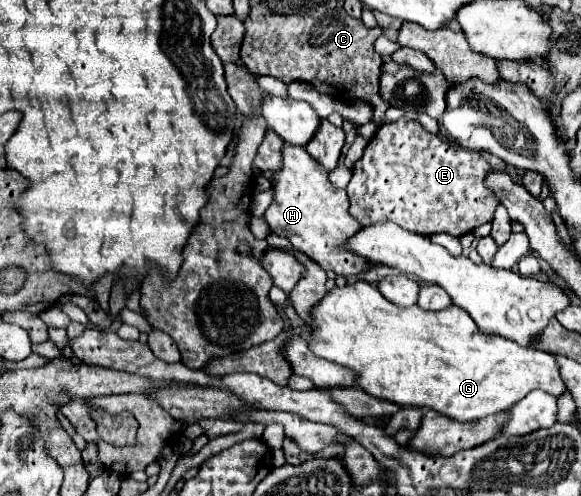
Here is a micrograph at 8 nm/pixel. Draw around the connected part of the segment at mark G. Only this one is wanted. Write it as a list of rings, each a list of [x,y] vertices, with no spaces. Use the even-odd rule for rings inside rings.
[[[356,281],[328,291],[312,307],[310,319],[306,343],[314,355],[348,367],[356,373],[358,389],[398,405],[428,407],[458,421],[478,421],[510,409],[532,389],[542,389],[556,397],[564,391],[564,381],[560,379],[558,363],[552,353],[526,349],[516,341],[498,335],[480,335],[480,329],[472,323],[472,317],[454,305],[442,311],[424,311],[418,305],[406,309],[386,301],[368,281]]]

